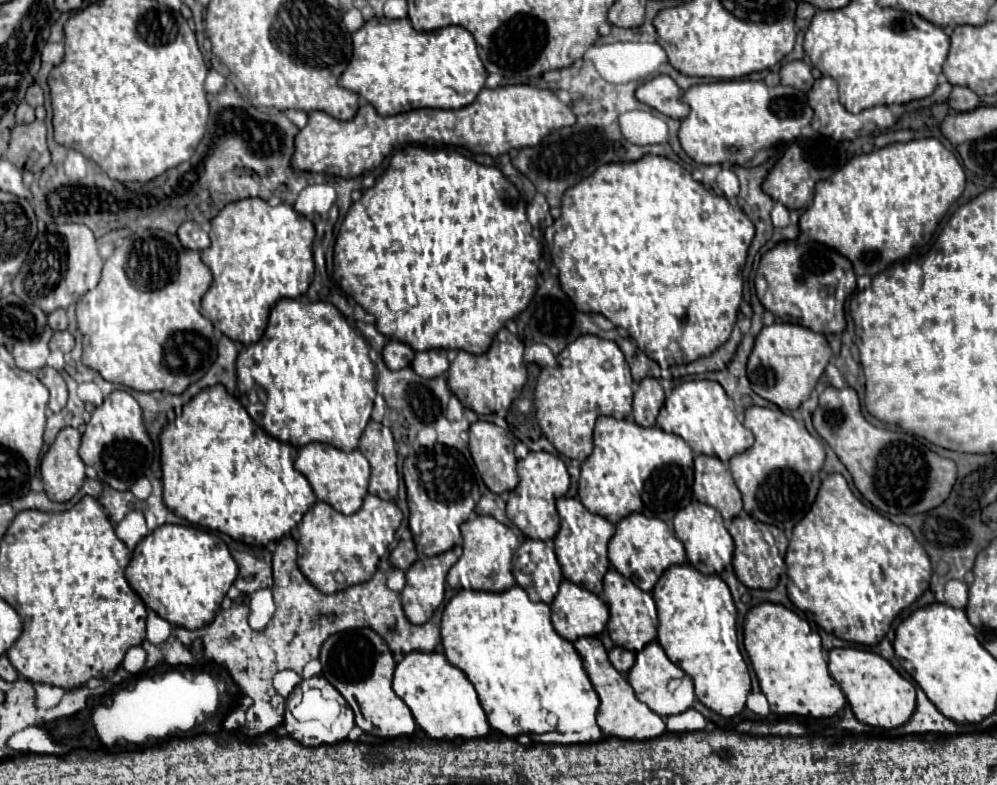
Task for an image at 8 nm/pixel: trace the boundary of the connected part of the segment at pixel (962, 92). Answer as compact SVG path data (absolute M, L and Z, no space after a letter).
M954 87L950 97L948 97L948 105L954 111L972 111L972 109L976 109L980 105L980 99L968 87Z

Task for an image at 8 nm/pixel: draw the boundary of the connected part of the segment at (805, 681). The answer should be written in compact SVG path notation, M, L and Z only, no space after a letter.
M760 603L746 613L744 621L744 647L750 655L762 693L770 703L770 711L776 715L810 715L810 717L832 717L846 705L846 697L840 685L828 673L828 663L822 653L820 635L810 629L808 621L798 617L794 611L778 603Z

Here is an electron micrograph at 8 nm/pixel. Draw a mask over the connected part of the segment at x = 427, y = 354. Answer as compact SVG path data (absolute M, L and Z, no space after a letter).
M432 349L432 351L422 351L416 353L412 361L412 369L422 375L422 377L440 377L448 371L448 359L446 359L446 349Z

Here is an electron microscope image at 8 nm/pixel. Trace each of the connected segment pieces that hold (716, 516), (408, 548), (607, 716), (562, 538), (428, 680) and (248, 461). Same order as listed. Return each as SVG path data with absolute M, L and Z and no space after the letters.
M694 499L686 507L682 507L674 515L674 533L682 541L690 565L698 567L698 571L702 571L706 575L722 573L722 569L732 561L734 541L732 541L728 529L724 527L724 521L722 521L720 513L710 505L704 505L704 503Z
M400 541L390 551L390 563L392 563L392 567L402 569L402 571L406 571L416 561L416 557L418 557L418 553L416 553L416 547L414 547L412 541Z
M580 637L574 641L576 651L580 653L584 667L590 675L590 681L600 695L600 707L598 707L598 725L604 735L608 737L620 737L620 739L654 739L666 731L664 719L654 713L646 703L642 703L632 685L626 681L622 673L618 673L612 663L608 661L608 653L600 639L596 637Z
M562 497L556 501L556 509L558 509L562 525L554 537L554 551L556 551L558 563L562 567L564 579L568 579L580 587L586 587L588 591L600 593L602 591L602 577L610 567L606 547L614 535L614 525L610 521L602 519L600 515L590 513L578 499Z
M412 651L404 655L394 671L394 691L410 707L416 723L432 739L478 739L486 737L490 731L474 685L468 681L464 671L448 663L444 653Z
M224 385L206 387L182 407L180 419L160 433L162 501L172 513L194 525L222 531L248 545L268 545L290 533L302 521L302 515L316 503L308 479L294 469L296 453L298 449L290 443L266 435Z

